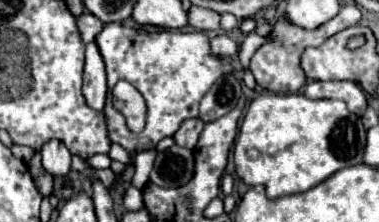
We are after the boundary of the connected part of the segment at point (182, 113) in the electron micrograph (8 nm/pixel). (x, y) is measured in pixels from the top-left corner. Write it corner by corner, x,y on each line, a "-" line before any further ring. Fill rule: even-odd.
107,23
105,29
97,35
99,51
107,65
107,101
105,101
105,117
107,129
113,143
119,143
127,151
147,151
153,149
161,139
173,137
179,125
185,119
199,115
199,101
211,89
211,85
223,77
233,73
235,69
223,57
211,53
209,35
203,31
181,33
181,31
143,31
125,27
123,23
-
119,79
129,81
139,89
147,103
147,125
141,133
131,133
125,117
113,107
111,91

